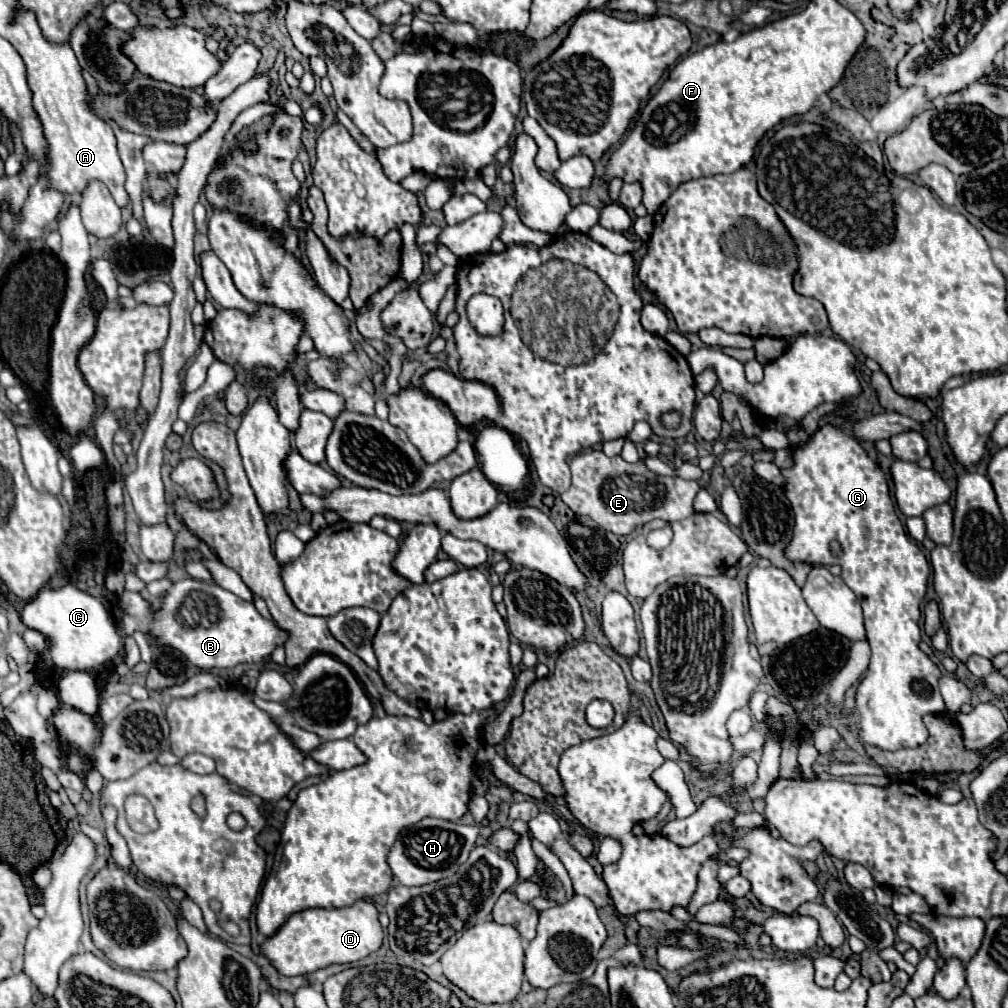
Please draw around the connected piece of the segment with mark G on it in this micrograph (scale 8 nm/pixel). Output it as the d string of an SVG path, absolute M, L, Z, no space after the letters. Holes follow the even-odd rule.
M822 426L804 446L792 450L794 468L782 470L786 476L786 496L794 508L796 524L794 536L786 548L790 560L808 562L812 566L842 566L842 578L846 586L856 594L864 610L866 640L872 648L872 660L866 676L856 690L856 712L858 712L858 738L862 744L876 746L880 750L916 748L926 742L928 730L922 722L924 714L944 712L944 702L938 690L938 678L942 676L938 666L918 648L920 642L920 602L928 590L930 566L916 546L902 522L896 516L884 472L864 452L862 444L834 426ZM830 542L838 542L842 552L832 554Z

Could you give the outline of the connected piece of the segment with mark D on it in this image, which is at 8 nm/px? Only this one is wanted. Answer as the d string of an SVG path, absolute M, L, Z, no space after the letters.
M358 900L348 908L326 910L308 908L292 914L272 936L268 936L260 950L270 964L284 976L300 976L316 972L330 964L348 964L366 958L382 944L382 926L378 922L378 910L372 902Z

